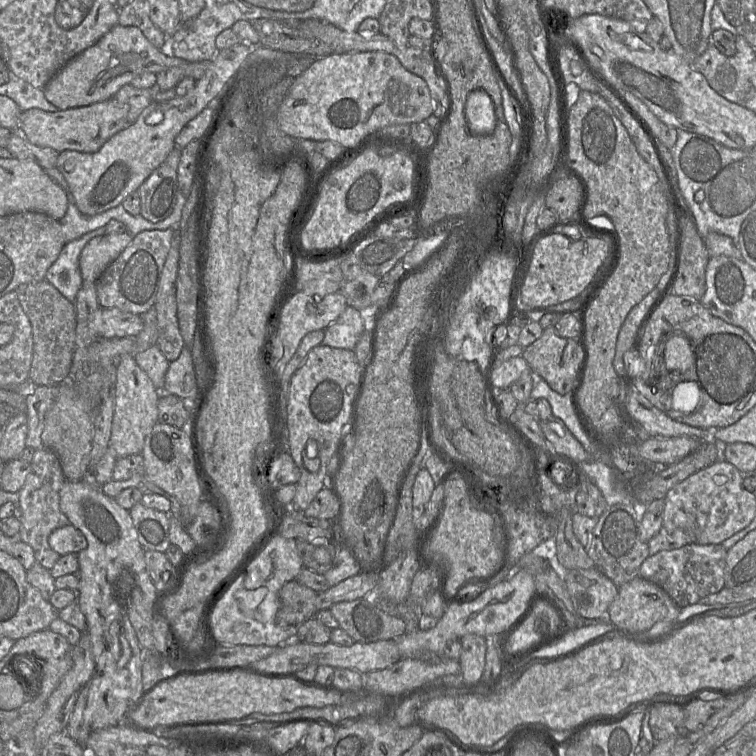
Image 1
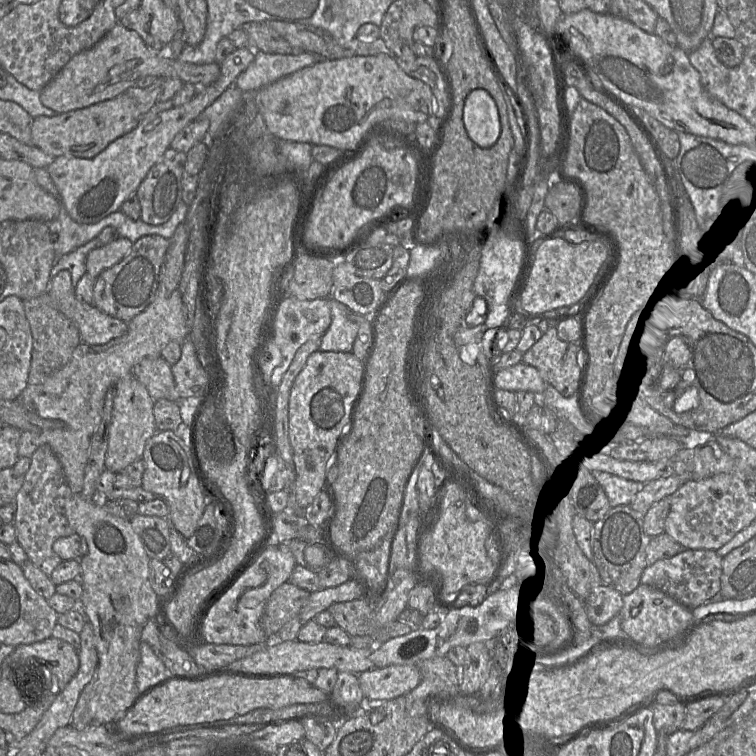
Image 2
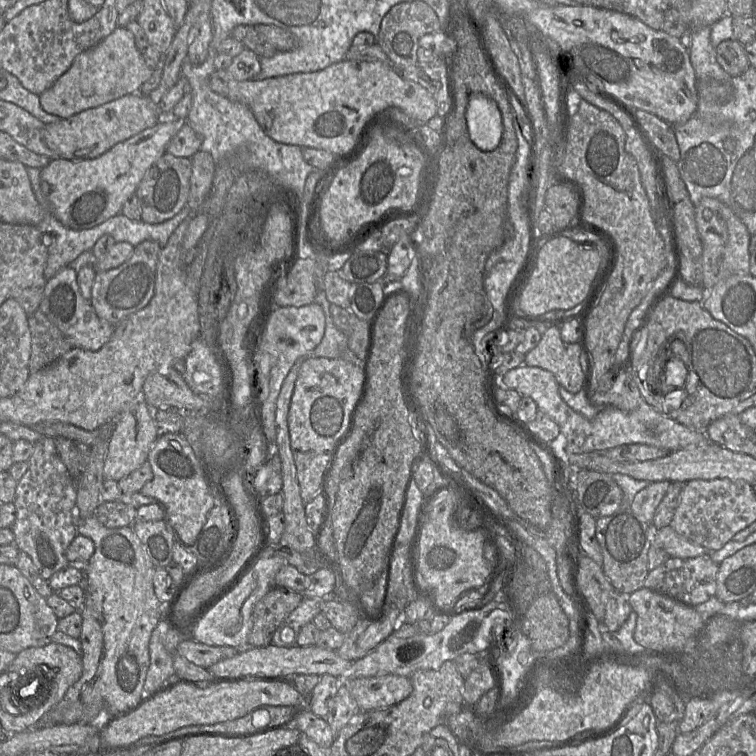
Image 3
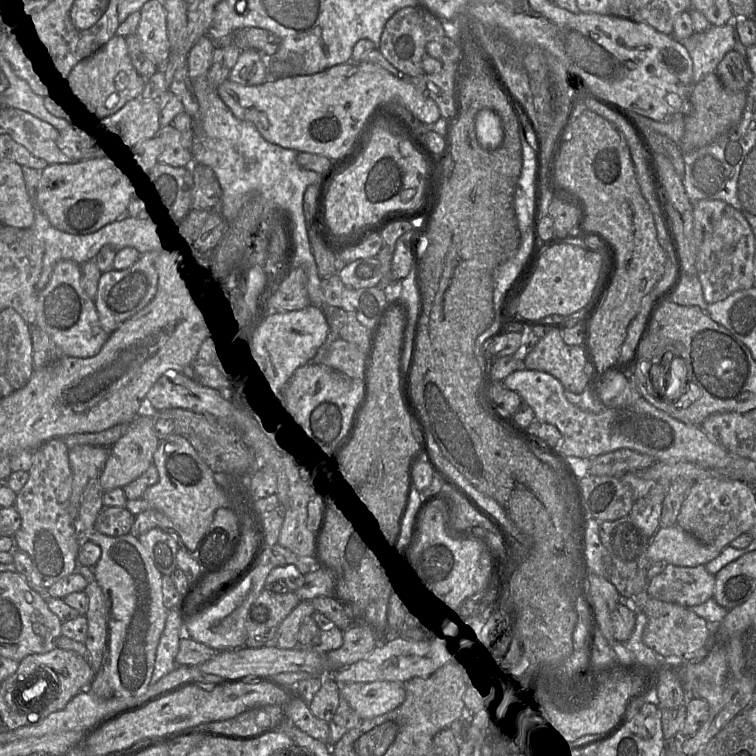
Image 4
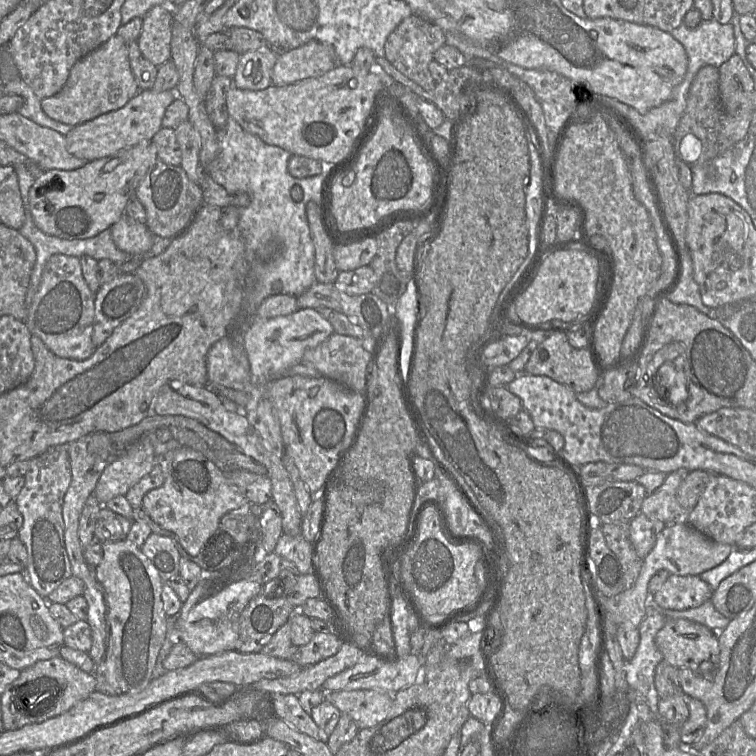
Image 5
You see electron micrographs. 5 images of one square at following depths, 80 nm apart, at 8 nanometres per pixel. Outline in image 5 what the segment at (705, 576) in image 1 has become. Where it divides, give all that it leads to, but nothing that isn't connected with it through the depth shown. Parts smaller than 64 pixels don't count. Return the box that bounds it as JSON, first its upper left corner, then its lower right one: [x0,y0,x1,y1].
[650,574,713,610]

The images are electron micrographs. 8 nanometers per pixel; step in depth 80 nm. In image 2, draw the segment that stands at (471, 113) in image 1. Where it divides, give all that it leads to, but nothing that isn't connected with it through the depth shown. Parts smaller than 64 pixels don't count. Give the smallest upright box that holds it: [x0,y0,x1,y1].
[463,90,500,148]

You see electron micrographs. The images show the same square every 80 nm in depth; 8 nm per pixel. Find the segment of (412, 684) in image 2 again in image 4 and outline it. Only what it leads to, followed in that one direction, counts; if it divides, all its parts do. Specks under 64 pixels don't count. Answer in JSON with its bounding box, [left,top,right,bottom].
[340,682,406,720]

